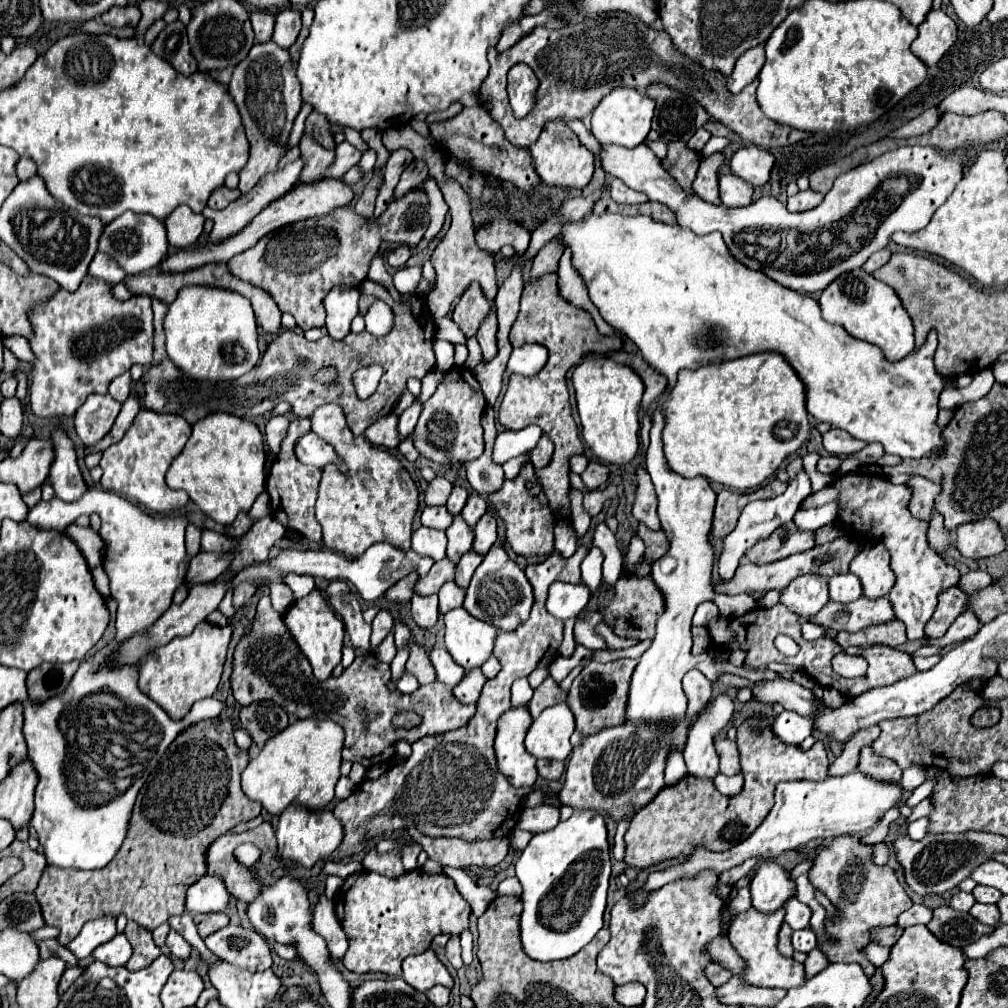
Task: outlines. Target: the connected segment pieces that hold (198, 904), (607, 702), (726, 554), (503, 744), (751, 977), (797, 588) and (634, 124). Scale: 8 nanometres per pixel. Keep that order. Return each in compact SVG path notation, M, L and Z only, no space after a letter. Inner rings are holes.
M204 875L190 885L186 893L186 909L190 913L220 913L230 905L230 893L222 877Z
M616 659L610 663L590 661L574 679L566 703L574 713L576 729L584 737L596 735L606 727L616 727L624 723L624 699L628 697L628 679L632 677L636 663L638 659Z
M802 471L802 473L798 473L798 477L796 477L794 481L790 481L788 489L786 489L782 495L778 495L778 497L774 497L774 499L762 499L762 501L752 501L752 503L748 503L748 505L744 507L740 519L738 519L736 529L724 537L722 553L720 553L720 557L718 557L718 575L720 575L720 579L730 579L730 577L734 575L736 567L740 565L740 559L746 555L748 549L752 549L758 541L768 539L768 537L770 537L778 527L782 527L784 523L792 521L794 513L800 509L800 503L802 503L810 493L812 493L812 485L810 485L810 481L808 481L808 475Z
M526 707L508 709L498 723L494 751L498 771L514 785L514 787L532 787L538 779L536 757L528 755L524 749L524 737L528 727L532 725L532 717Z
M752 907L740 915L736 915L736 919L730 923L728 929L728 937L730 943L736 947L736 951L746 959L746 973L744 973L744 981L750 985L758 985L758 987L782 987L782 989L792 989L792 987L800 987L806 981L806 973L804 973L804 965L782 957L776 951L776 941L778 941L778 929L782 925L784 919L784 907L780 907L776 913L772 915L760 915L756 913Z
M814 573L802 575L782 591L780 601L802 619L808 619L830 601L828 579Z
M618 87L608 93L600 105L592 113L592 135L598 143L604 145L620 145L620 147L636 147L644 143L646 135L650 133L650 123L654 117L654 101L642 91L630 87Z

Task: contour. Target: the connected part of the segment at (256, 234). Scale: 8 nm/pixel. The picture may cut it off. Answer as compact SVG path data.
M324 179L320 183L312 183L312 187L296 187L296 191L288 191L288 195L272 201L264 211L260 211L260 215L256 215L256 219L252 219L252 223L248 223L248 227L244 227L244 231L236 233L232 239L226 239L220 245L206 245L200 249L192 249L192 251L178 251L174 255L170 255L168 259L164 259L164 265L160 265L162 271L186 271L192 267L200 267L204 263L218 263L218 261L228 261L232 259L232 255L238 255L240 251L244 251L246 247L254 245L260 237L266 235L266 231L274 231L276 227L284 227L288 223L296 223L296 221L304 221L310 217L326 217L330 211L348 205L354 199L354 191L344 185L340 179Z

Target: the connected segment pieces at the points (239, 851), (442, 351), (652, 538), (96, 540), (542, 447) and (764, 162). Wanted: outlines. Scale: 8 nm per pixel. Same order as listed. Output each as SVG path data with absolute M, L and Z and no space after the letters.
M240 845L236 847L236 859L240 859L240 863L246 863L248 867L252 863L256 863L260 857L260 849L256 849L254 845Z
M436 339L434 353L436 353L436 369L448 371L454 365L454 345L452 343Z
M640 523L638 535L646 543L646 563L652 563L652 561L660 559L670 549L670 541L668 541L668 537L662 529L660 531L650 531L644 523Z
M72 523L72 525L66 527L66 533L76 541L76 545L84 553L90 567L96 567L96 565L102 563L104 543L102 543L102 539L100 539L100 535L96 531L86 529L86 527L78 527L76 523Z
M542 435L542 439L538 441L538 445L536 445L536 447L530 451L530 461L532 461L532 465L534 465L536 469L546 467L546 465L550 463L552 451L554 451L552 441L550 441L546 435Z
M754 145L740 147L730 159L730 167L736 177L758 187L770 179L770 173L774 169L774 155Z

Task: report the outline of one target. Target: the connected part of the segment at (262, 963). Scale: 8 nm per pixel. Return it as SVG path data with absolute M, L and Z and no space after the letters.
M228 925L204 939L220 959L248 971L264 971L272 965L272 951L262 935L242 925Z

